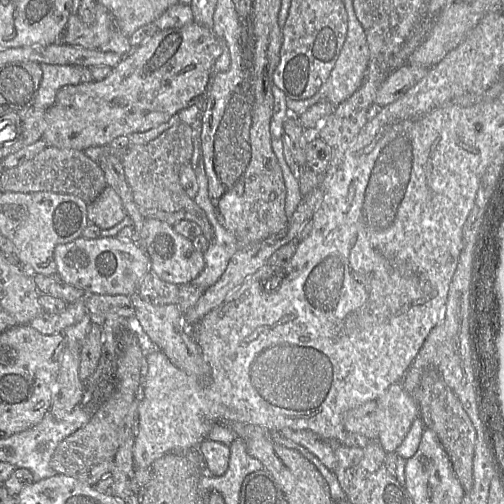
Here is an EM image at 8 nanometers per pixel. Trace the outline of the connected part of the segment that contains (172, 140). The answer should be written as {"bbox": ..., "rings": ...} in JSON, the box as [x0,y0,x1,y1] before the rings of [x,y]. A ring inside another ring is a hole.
{"bbox":[121,122,214,242],"rings":[[[181,122],[146,144],[127,147],[121,163],[133,199],[145,219],[158,219],[171,226],[182,220],[193,221],[200,226],[202,235],[210,242],[214,237],[214,229],[206,213],[189,197],[179,180],[181,167],[192,159],[192,130],[192,126]]]}

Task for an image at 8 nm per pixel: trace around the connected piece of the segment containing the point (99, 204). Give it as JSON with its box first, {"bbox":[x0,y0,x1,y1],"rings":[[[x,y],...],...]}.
{"bbox":[88,186,127,230],"rings":[[[107,186],[95,201],[88,204],[89,223],[106,230],[120,223],[127,215],[120,196]]]}

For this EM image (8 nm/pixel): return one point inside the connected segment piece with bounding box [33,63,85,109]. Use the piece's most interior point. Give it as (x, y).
(54, 77)

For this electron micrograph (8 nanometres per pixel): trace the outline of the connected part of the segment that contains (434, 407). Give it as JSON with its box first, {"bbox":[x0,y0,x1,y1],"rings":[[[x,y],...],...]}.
{"bbox":[417,369,476,492],"rings":[[[433,369],[424,372],[417,391],[419,417],[425,427],[434,430],[446,451],[464,492],[469,491],[473,485],[473,455],[476,441],[476,431],[470,418],[463,409],[459,399],[444,382],[442,376]]]}

